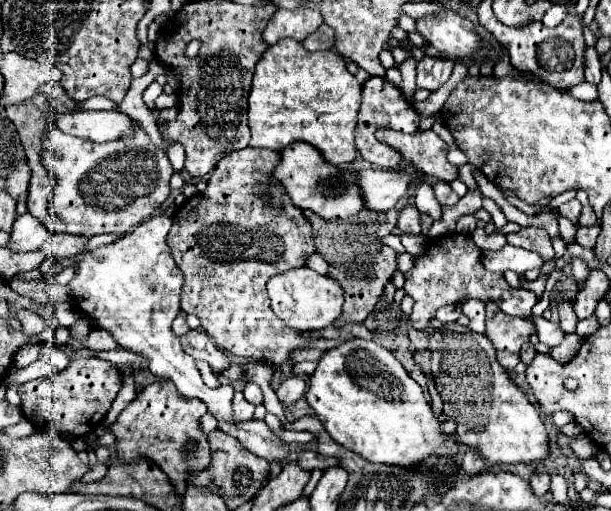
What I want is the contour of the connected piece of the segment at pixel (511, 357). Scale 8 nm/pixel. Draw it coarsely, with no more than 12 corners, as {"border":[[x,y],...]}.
{"border":[[486,304],[486,336],[498,362],[514,370],[534,324]]}

